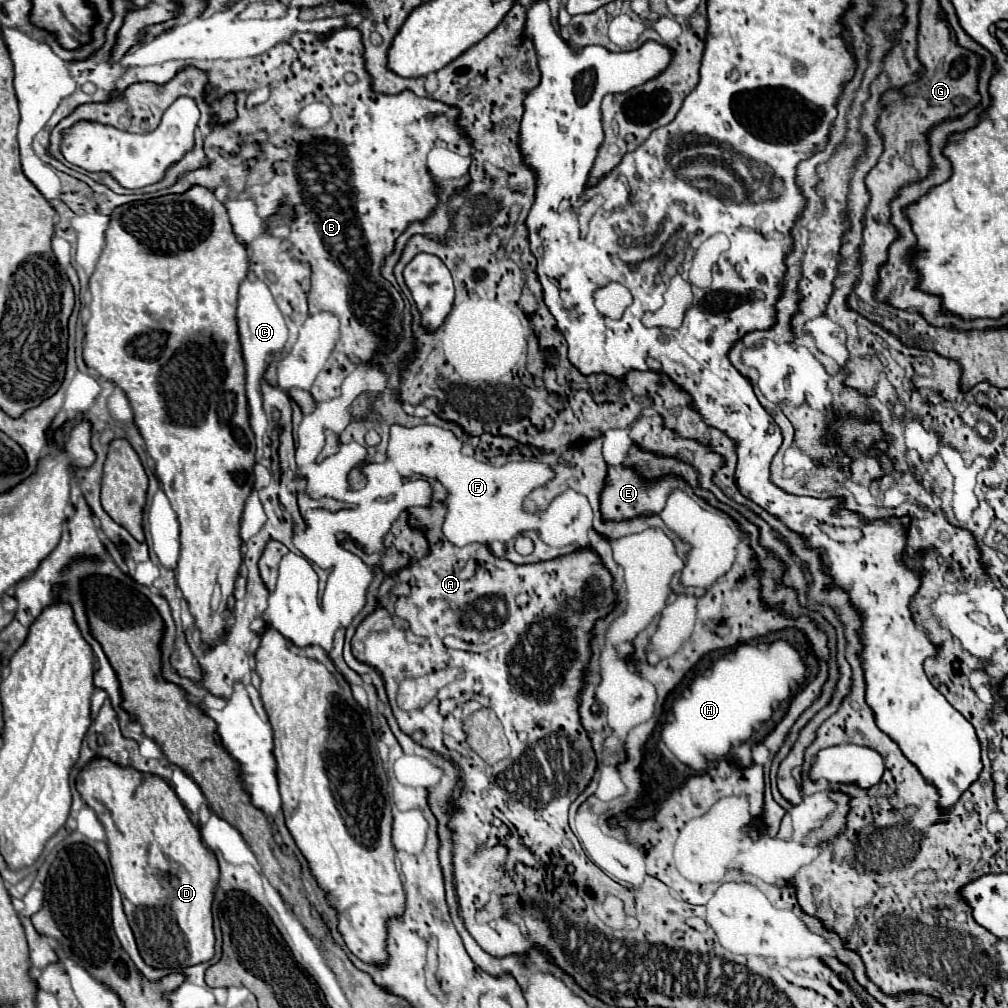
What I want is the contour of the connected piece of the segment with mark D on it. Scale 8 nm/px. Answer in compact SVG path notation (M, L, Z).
M94 758L76 776L76 790L86 806L96 812L106 830L116 886L122 894L124 912L134 930L142 958L154 968L168 968L172 972L182 972L192 964L210 960L214 956L210 908L218 880L218 860L204 844L198 826L190 820L186 806L170 784L156 774L146 774L132 766L120 766L110 758Z

